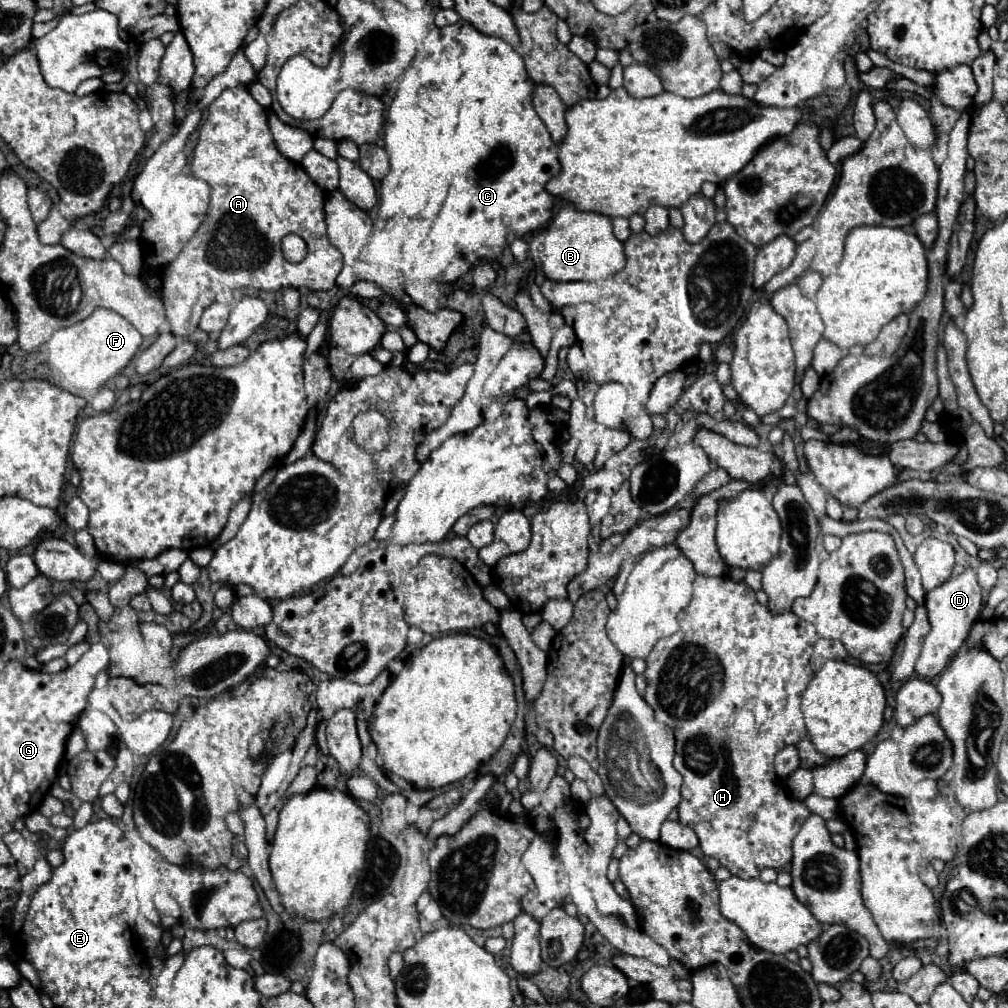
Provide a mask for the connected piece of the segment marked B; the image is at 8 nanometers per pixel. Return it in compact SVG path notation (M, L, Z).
M572 205L562 207L554 219L538 231L530 241L530 259L536 267L540 267L550 281L602 281L612 273L618 273L624 267L624 247L610 231L610 217L600 213L584 213L576 211Z

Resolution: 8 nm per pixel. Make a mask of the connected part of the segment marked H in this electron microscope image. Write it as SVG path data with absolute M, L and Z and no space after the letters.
M696 575L694 581L694 595L692 601L686 609L680 611L680 631L676 631L670 637L664 637L656 643L656 647L650 651L646 659L646 679L648 687L644 693L646 703L654 709L656 719L670 725L676 735L676 757L674 757L674 769L684 777L682 783L682 801L678 805L680 813L680 823L692 827L700 839L700 849L706 857L716 857L720 865L730 869L732 875L738 875L742 879L752 879L758 877L762 869L774 867L774 869L784 869L790 859L792 859L792 839L800 831L802 823L808 819L810 811L804 803L794 801L788 797L782 779L774 771L774 755L788 747L796 745L800 739L806 737L806 725L804 725L804 715L800 709L802 693L806 691L810 679L812 679L812 669L810 669L810 655L814 649L814 643L818 641L818 633L814 631L812 623L806 623L804 619L798 619L794 613L782 613L782 615L772 615L764 605L756 601L754 591L742 581L736 583L730 577L708 577L708 575Z

